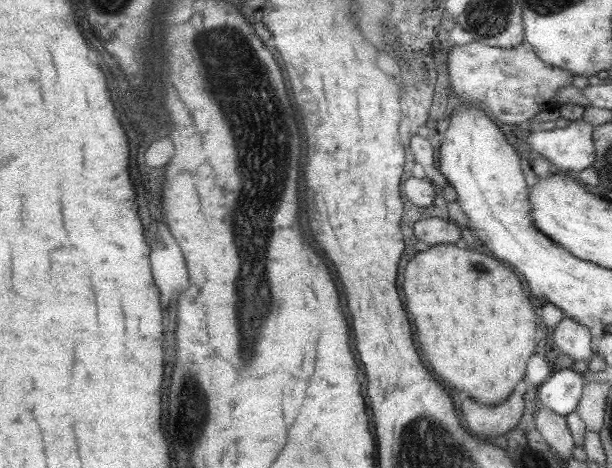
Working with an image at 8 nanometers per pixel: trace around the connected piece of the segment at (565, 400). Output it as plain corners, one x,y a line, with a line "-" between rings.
572,368
552,371
550,377
538,387
539,405
549,407
558,415
566,416
576,411
586,382
585,377

